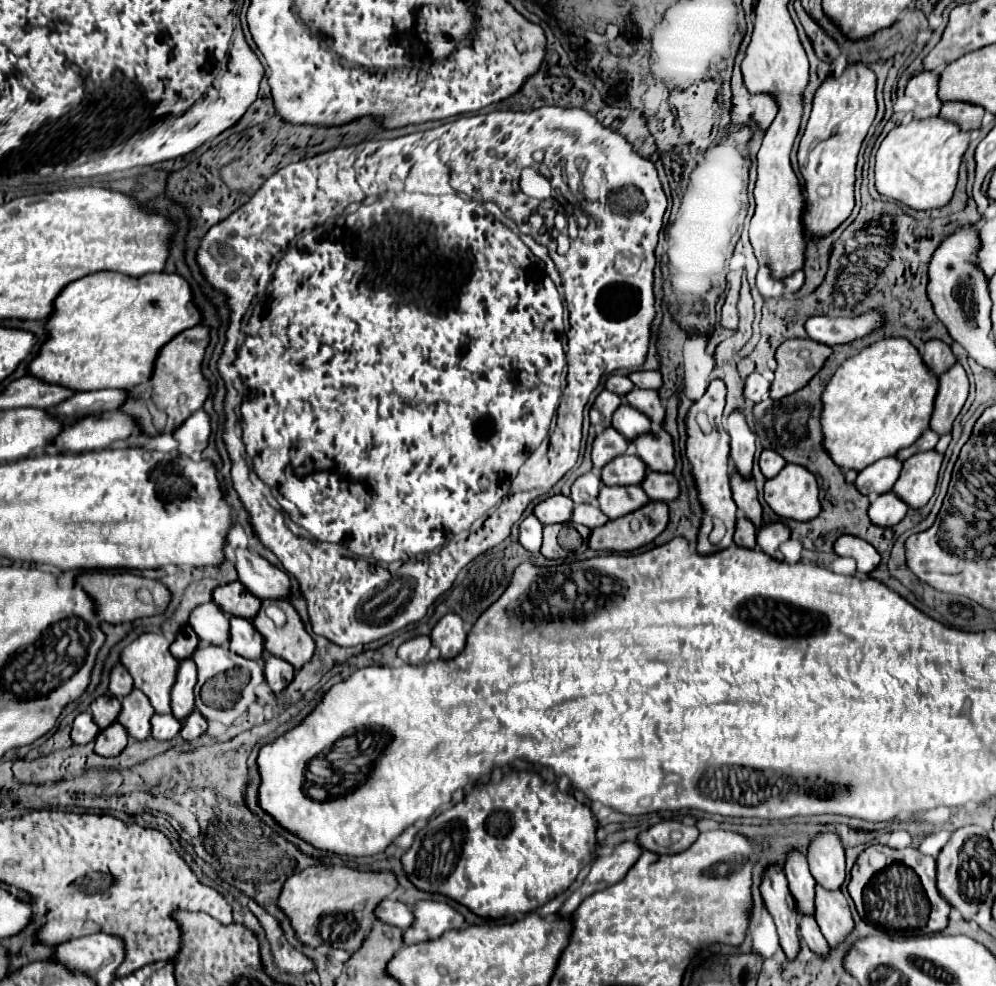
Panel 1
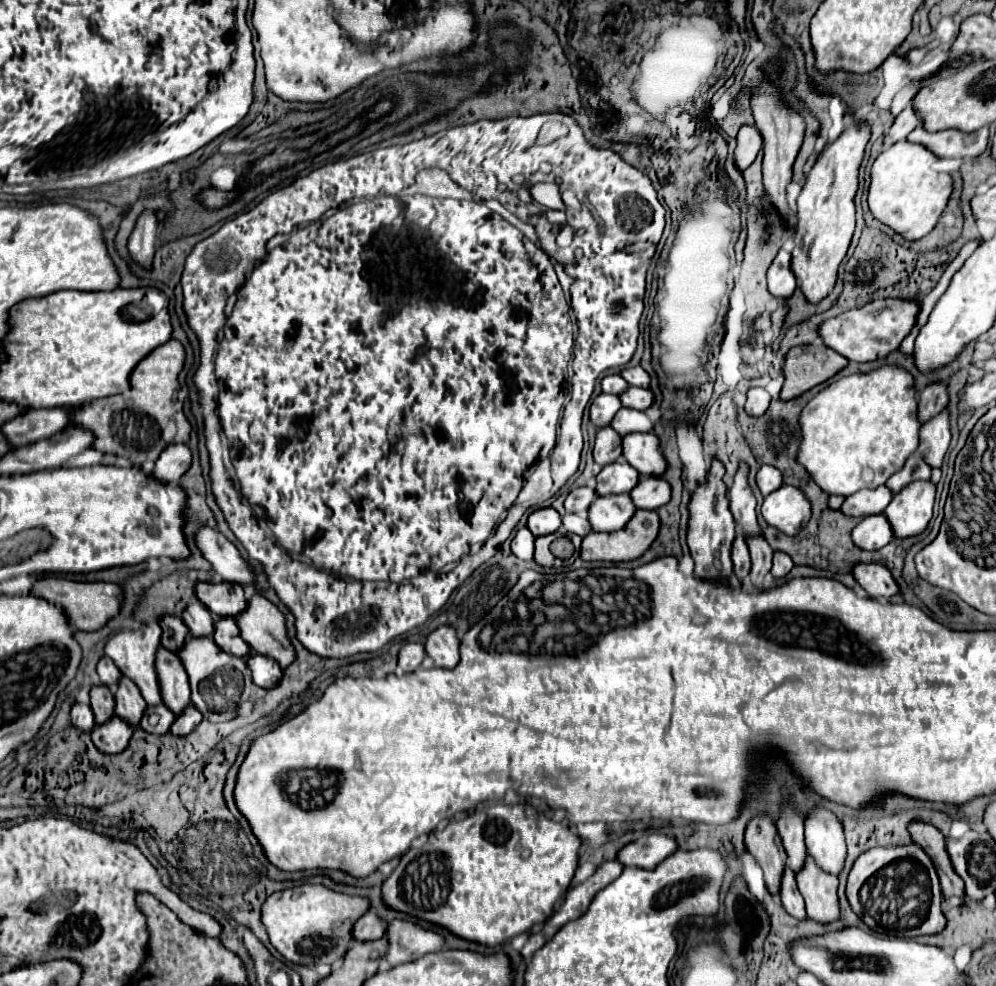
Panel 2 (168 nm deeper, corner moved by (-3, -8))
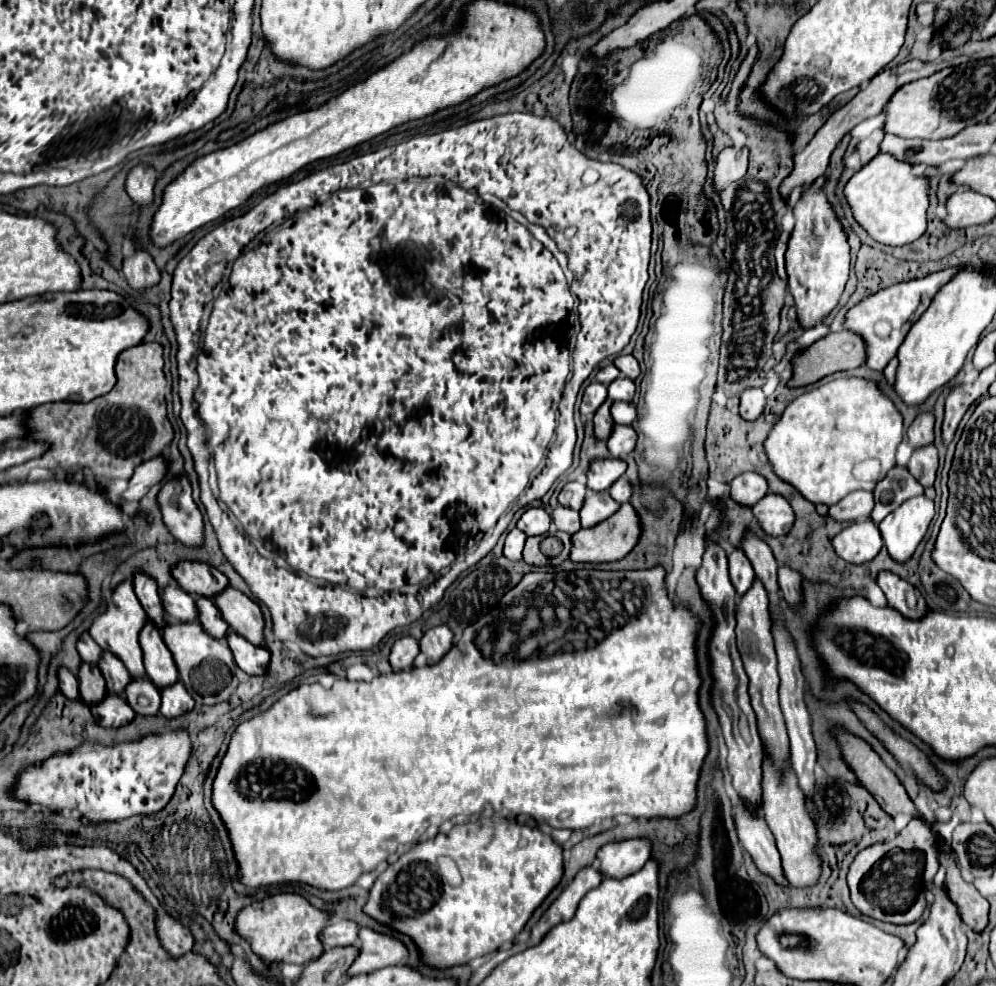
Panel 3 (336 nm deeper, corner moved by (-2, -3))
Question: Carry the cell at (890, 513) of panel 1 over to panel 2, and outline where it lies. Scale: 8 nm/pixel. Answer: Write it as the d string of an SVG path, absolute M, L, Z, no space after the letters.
M872 515L862 519L854 531L852 531L852 541L856 547L864 551L876 551L888 545L892 539L892 527L884 515Z

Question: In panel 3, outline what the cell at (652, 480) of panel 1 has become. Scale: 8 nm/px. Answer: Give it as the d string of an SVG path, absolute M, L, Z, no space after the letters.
M621 476L621 478L609 488L609 494L611 494L611 498L617 500L619 504L625 504L625 502L629 502L631 496L633 496L633 482L627 480L625 476Z

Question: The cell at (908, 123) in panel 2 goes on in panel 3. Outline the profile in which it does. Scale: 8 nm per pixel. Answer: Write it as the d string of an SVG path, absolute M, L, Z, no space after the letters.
M877 128L873 134L869 134L865 140L859 142L859 152L861 152L861 162L867 164L877 152L879 152L879 144L885 136L885 130L883 128Z

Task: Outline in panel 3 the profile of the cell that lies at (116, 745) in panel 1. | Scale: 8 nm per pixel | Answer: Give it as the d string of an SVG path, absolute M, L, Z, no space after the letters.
M107 694L103 702L91 706L91 712L99 726L113 726L113 728L121 728L135 718L135 712L125 702L125 698L113 694Z

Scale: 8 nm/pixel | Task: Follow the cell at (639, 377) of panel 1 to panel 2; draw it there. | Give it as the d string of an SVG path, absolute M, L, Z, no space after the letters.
M640 365L626 367L620 371L620 375L628 381L628 385L634 385L634 387L648 387L650 383L650 375Z

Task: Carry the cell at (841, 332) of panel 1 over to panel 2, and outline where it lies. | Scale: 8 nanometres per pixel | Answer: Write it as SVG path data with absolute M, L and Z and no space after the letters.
M876 299L864 307L846 311L834 319L828 319L820 325L820 339L824 345L842 353L846 359L856 363L868 363L884 359L888 353L896 351L902 339L916 325L920 313L920 303L916 299Z

